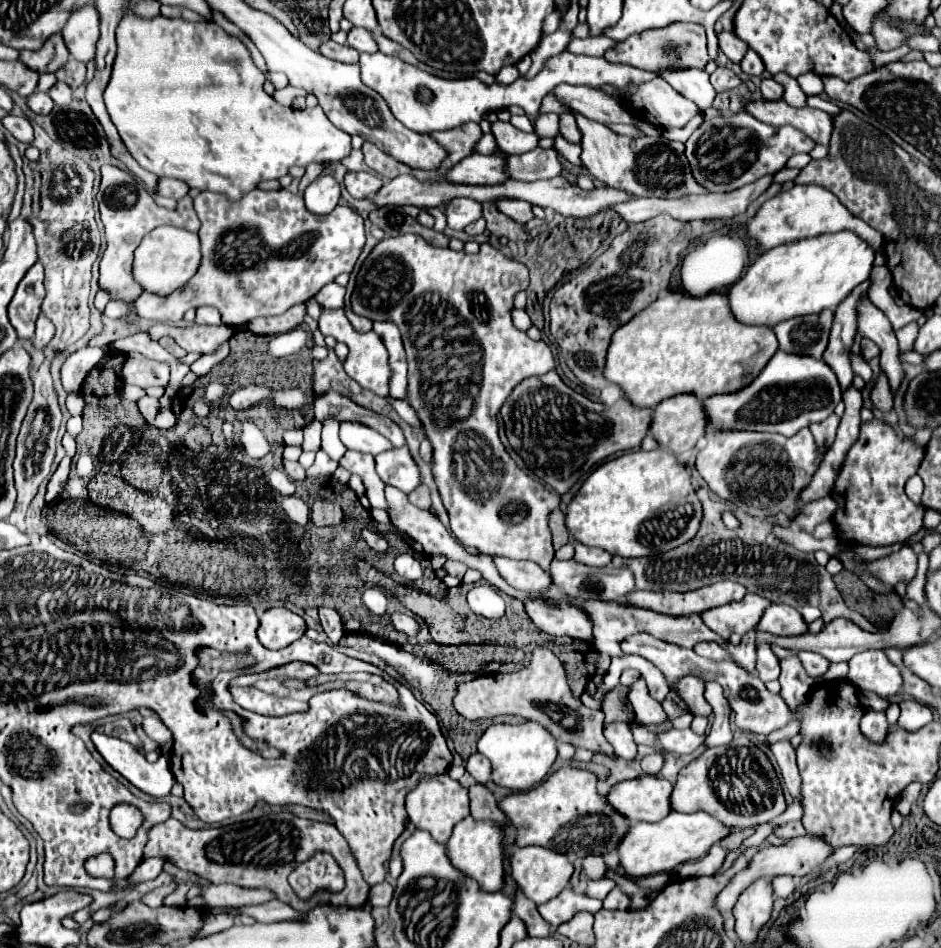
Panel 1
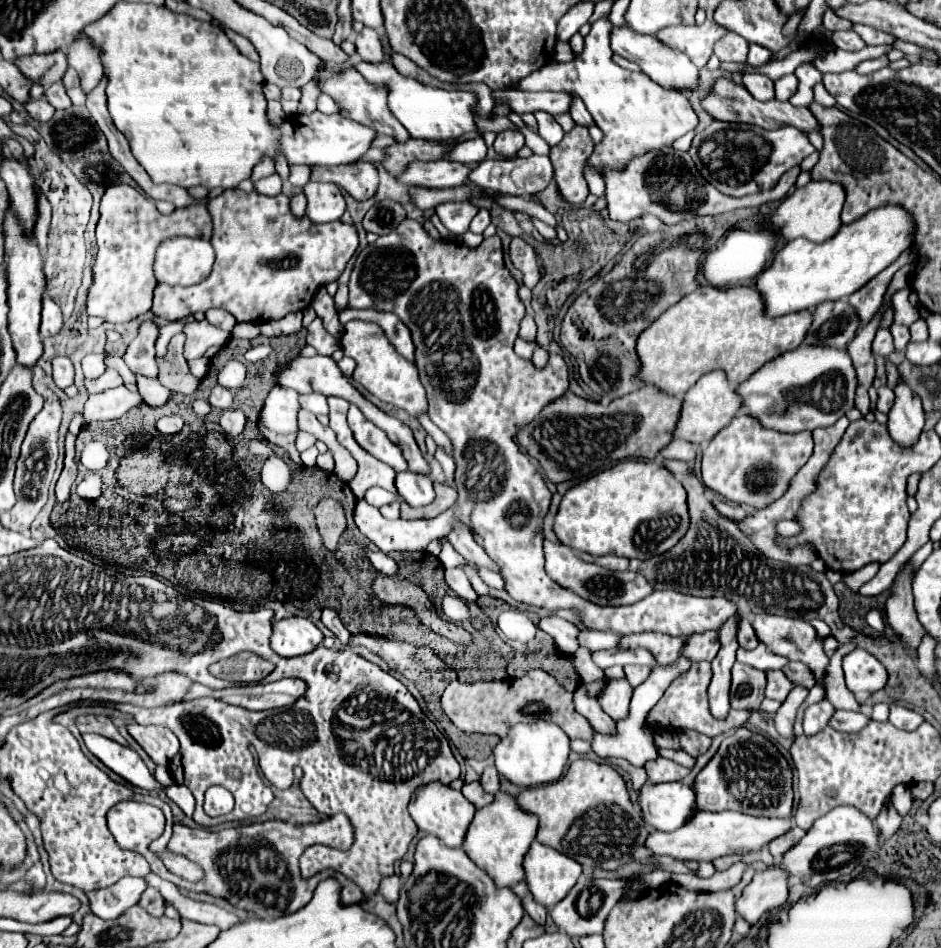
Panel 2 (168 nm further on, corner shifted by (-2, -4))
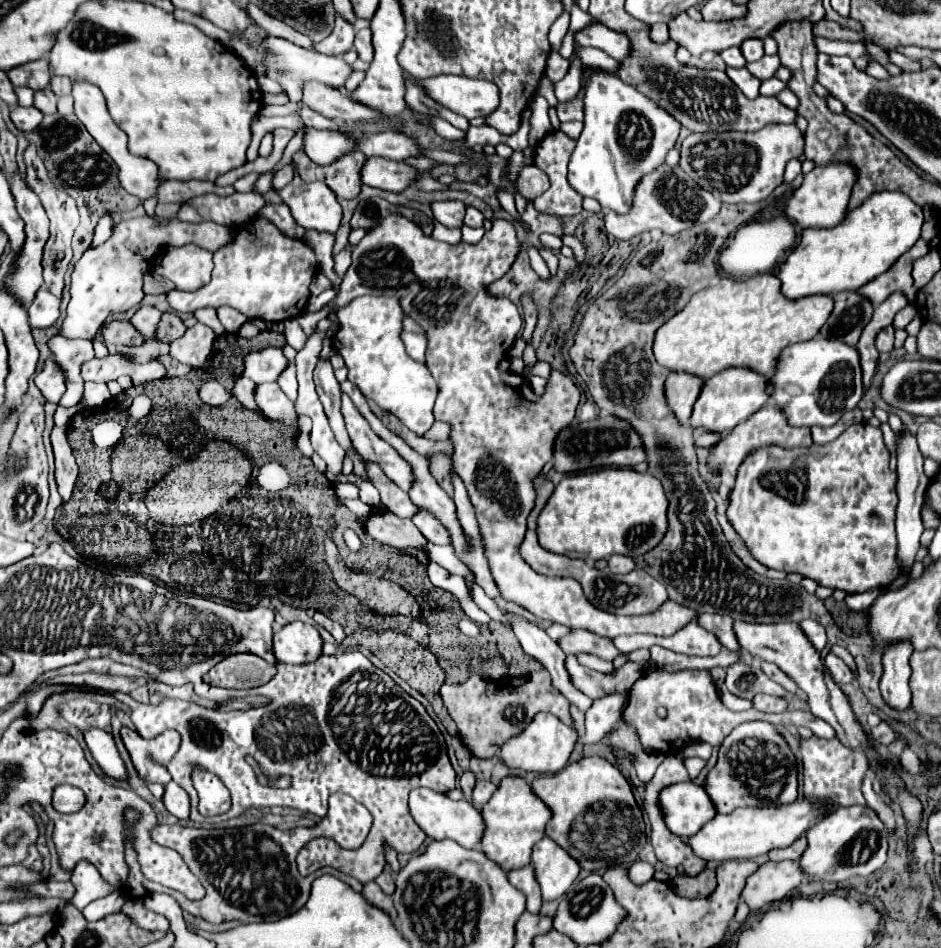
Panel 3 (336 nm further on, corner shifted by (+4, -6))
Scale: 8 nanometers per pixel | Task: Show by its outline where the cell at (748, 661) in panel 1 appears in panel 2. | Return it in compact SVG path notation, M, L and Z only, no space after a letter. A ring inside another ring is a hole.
M742 617L738 621L738 645L742 645L744 649L754 649L758 645L758 639L754 635L754 629L748 617Z

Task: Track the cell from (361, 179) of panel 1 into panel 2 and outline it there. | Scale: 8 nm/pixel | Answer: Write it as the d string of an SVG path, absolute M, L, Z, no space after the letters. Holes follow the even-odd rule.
M358 161L342 167L310 167L310 181L330 181L342 187L356 201L370 199L378 189L376 163Z

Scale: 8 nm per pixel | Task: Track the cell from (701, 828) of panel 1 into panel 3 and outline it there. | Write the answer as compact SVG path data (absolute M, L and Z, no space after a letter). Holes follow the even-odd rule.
M804 797L796 799L790 805L780 807L746 807L734 809L728 815L712 817L698 833L686 837L684 843L694 851L696 857L704 861L728 861L728 859L752 859L764 855L778 847L788 847L794 839L806 833L810 823L822 815L820 807L812 807L812 803L804 803Z

